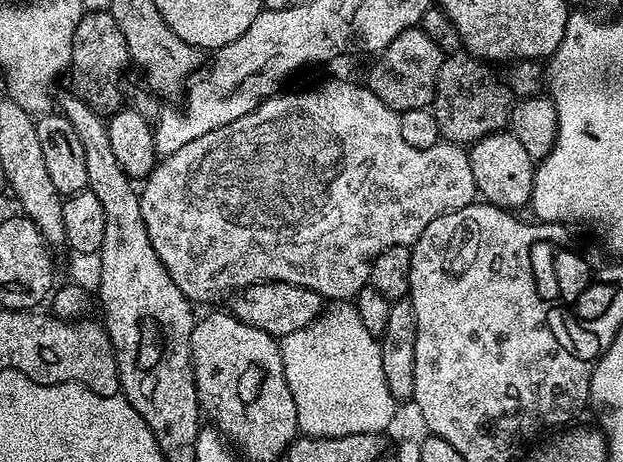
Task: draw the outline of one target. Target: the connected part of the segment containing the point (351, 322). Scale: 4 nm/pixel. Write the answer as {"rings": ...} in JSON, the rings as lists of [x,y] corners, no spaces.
{"rings":[[[338,301],[327,306],[318,318],[312,320],[304,329],[296,329],[292,333],[281,336],[280,346],[282,349],[282,360],[284,361],[284,377],[288,381],[288,389],[292,389],[292,401],[296,401],[296,417],[298,418],[298,429],[302,435],[314,435],[315,437],[348,437],[352,433],[375,433],[385,432],[385,427],[394,419],[394,407],[396,400],[388,389],[388,381],[384,381],[384,361],[380,361],[381,342],[360,322],[360,313],[354,308],[353,302]]]}

